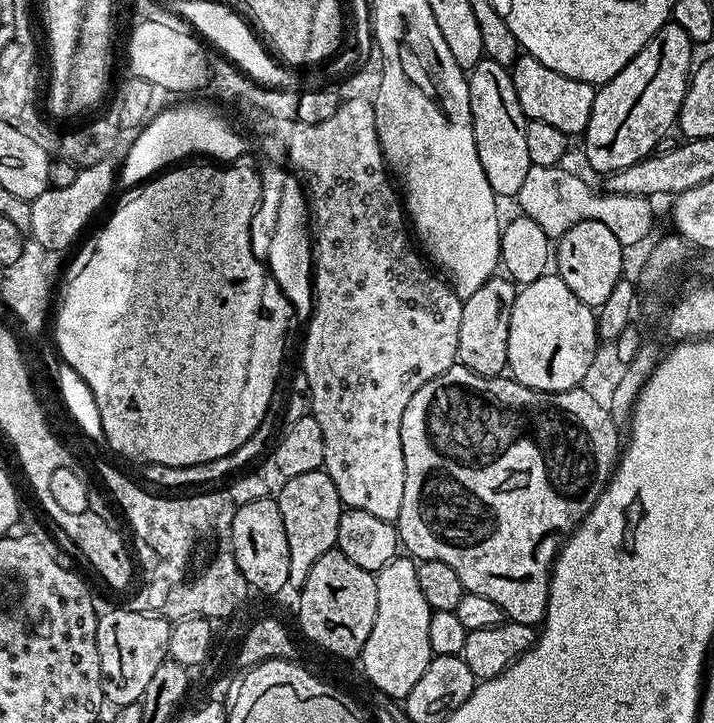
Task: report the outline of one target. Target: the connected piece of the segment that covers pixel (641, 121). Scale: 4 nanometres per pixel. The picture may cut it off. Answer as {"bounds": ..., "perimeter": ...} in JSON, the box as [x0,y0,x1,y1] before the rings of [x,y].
{"bounds":[582,23,694,174],"perimeter":[[[666,23],[614,79],[596,88],[594,110],[582,134],[582,149],[597,174],[634,166],[653,155],[658,140],[673,131],[694,68],[692,51],[694,45],[686,30]]]}

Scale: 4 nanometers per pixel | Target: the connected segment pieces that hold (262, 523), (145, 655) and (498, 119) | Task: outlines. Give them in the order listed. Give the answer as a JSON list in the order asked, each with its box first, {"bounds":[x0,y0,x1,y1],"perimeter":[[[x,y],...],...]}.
[{"bounds":[232,499,290,592],"perimeter":[[[275,499],[246,502],[237,507],[232,523],[232,549],[238,570],[246,578],[249,589],[280,592],[288,588],[290,578],[290,542],[286,542],[286,526],[282,526],[282,510]]]},{"bounds":[96,608,172,706],"perimeter":[[[112,608],[109,612],[101,611],[96,622],[102,690],[104,699],[109,704],[123,706],[140,701],[144,697],[146,686],[150,686],[150,678],[154,678],[158,666],[162,666],[168,656],[172,624],[159,614],[139,611]]]},{"bounds":[467,58,532,198],"perimeter":[[[485,58],[470,69],[467,78],[474,146],[478,150],[478,162],[482,162],[482,170],[486,170],[486,182],[490,182],[497,198],[516,198],[532,163],[530,153],[526,150],[529,119],[522,106],[518,106],[518,94],[514,94],[511,71]]]}]

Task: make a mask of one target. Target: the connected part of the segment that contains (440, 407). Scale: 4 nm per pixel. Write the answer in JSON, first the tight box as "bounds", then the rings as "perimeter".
{"bounds":[394,362,622,625],"perimeter":[[[459,362],[453,364],[450,370],[446,370],[438,378],[426,382],[426,386],[422,386],[422,390],[418,390],[418,394],[414,394],[414,398],[410,398],[410,406],[406,406],[406,414],[402,414],[404,485],[402,486],[402,510],[398,510],[398,518],[394,523],[403,551],[407,553],[409,557],[415,558],[417,561],[437,560],[438,562],[446,562],[446,566],[453,568],[454,574],[458,574],[458,578],[462,578],[462,586],[465,592],[482,594],[486,598],[491,598],[493,602],[498,602],[498,606],[502,606],[504,615],[508,620],[513,620],[519,624],[539,625],[541,621],[543,621],[546,610],[548,609],[548,588],[552,584],[552,564],[556,561],[556,555],[559,554],[560,549],[563,548],[565,539],[576,531],[577,526],[586,518],[586,514],[590,514],[590,510],[603,494],[604,487],[606,487],[609,480],[612,479],[612,472],[616,469],[616,461],[622,451],[622,436],[620,440],[620,434],[622,434],[621,429],[611,420],[610,412],[598,406],[597,401],[591,398],[589,394],[586,394],[586,391],[582,389],[582,387],[562,390],[561,392],[543,392],[542,390],[534,390],[533,388],[522,386],[517,380],[513,380],[504,374],[498,376],[479,376],[478,374],[474,374],[474,370],[464,367],[464,365]]]}

